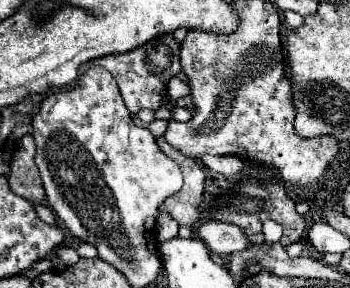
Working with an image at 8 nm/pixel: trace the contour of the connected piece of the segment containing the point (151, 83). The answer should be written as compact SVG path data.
M171 35L163 37L165 45L171 47L171 53L173 53L173 59L171 59L171 65L163 69L163 73L151 73L149 69L149 61L147 61L147 51L151 45L145 45L145 47L139 47L135 51L129 51L129 53L117 53L117 55L107 55L107 57L99 57L95 59L95 63L103 63L103 67L113 75L116 80L124 103L131 114L138 114L139 109L159 109L161 103L165 101L165 83L175 77L181 67L179 67L179 45L175 43L175 39Z

